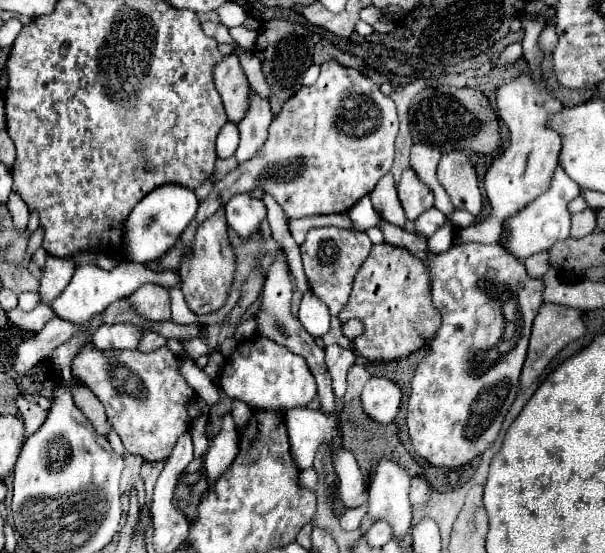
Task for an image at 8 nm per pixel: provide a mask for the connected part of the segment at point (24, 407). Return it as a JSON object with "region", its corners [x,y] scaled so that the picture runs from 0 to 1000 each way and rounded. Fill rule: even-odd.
{"region":[[[36,714],[26,722],[26,732],[30,732],[30,743],[33,743],[33,750],[36,750],[36,758],[40,758],[40,769],[43,769],[40,790],[50,790],[50,787],[53,787],[56,779],[63,779],[63,772],[73,765],[76,743],[69,743],[60,729],[43,725]]]}

